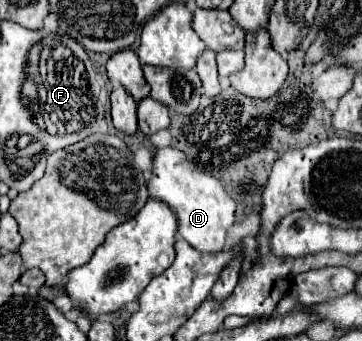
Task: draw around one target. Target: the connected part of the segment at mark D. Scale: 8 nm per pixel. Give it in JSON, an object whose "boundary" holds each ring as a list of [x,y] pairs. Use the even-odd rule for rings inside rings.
{"boundary":[[[158,147],[152,157],[150,177],[148,177],[148,195],[158,199],[170,209],[176,211],[178,219],[178,235],[186,239],[192,247],[200,251],[222,251],[226,245],[226,231],[234,223],[236,203],[224,193],[224,187],[216,177],[208,173],[200,173],[180,149],[174,147]]]}

